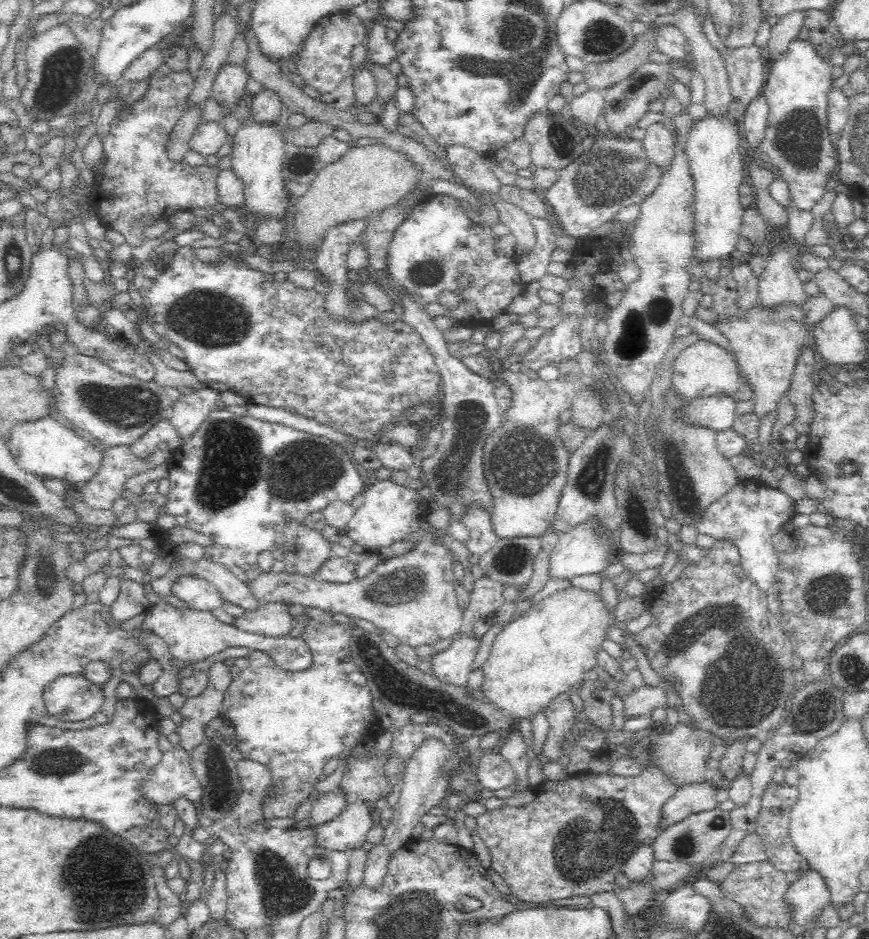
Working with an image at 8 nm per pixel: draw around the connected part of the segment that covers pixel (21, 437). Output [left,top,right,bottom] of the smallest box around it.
[5,417,107,488]

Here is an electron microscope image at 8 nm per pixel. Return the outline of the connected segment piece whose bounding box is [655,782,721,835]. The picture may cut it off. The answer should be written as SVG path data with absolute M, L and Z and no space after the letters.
M690 784L690 787L678 789L660 809L655 832L662 834L670 826L686 820L692 814L700 814L716 808L720 795L712 789L711 784Z

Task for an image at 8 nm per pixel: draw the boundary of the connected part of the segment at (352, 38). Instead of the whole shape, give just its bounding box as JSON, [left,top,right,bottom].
[295,10,370,94]

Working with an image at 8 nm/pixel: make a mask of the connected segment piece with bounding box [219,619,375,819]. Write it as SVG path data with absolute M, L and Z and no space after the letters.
M310 619L301 637L314 656L314 666L306 672L280 670L268 655L259 651L252 651L245 658L226 660L232 671L232 684L226 690L219 714L234 727L235 746L242 758L268 769L269 786L259 804L264 819L292 817L298 806L309 798L330 759L353 750L360 744L365 730L375 723L367 678L350 657L352 631L353 627L348 624L327 626Z

